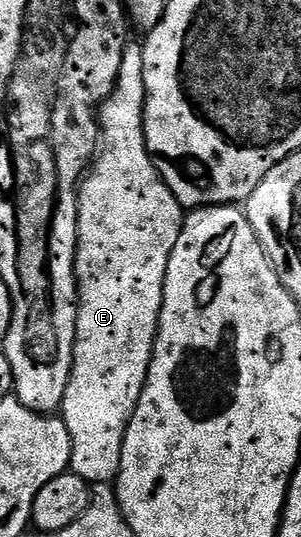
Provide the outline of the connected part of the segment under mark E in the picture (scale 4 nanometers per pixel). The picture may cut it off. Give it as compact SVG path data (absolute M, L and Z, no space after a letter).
M126 44L123 51L123 63L119 67L117 86L113 88L106 101L101 103L99 110L99 152L88 170L87 176L79 186L79 223L77 224L77 342L73 348L73 370L67 383L67 395L63 395L63 403L59 416L65 422L67 431L71 431L71 463L69 469L75 475L88 481L90 486L107 485L116 482L121 466L121 452L127 435L127 427L135 415L135 407L143 395L143 387L147 383L149 365L153 361L153 344L157 338L157 325L161 321L161 308L165 302L165 276L167 263L171 259L171 251L175 251L175 243L179 243L181 228L186 219L180 203L171 195L171 187L159 175L145 142L145 88L143 87L143 51L141 45Z

